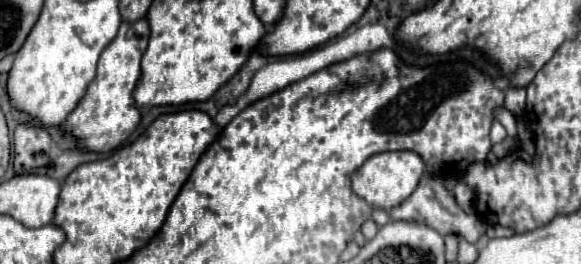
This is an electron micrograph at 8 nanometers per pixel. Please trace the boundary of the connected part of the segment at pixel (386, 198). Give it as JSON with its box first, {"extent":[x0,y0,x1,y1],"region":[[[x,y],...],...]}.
{"extent":[351,151,425,209],"region":[[[385,151],[385,153],[371,155],[353,173],[351,185],[353,185],[353,191],[361,199],[365,199],[371,207],[391,209],[391,207],[397,207],[399,203],[403,203],[403,199],[407,199],[407,195],[411,195],[411,191],[415,191],[423,171],[425,171],[425,163],[415,151]]]}

